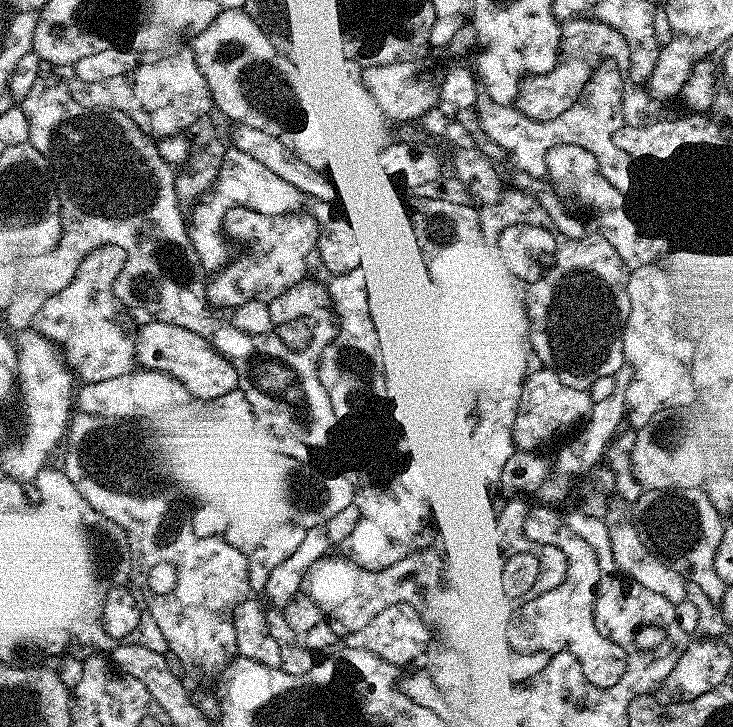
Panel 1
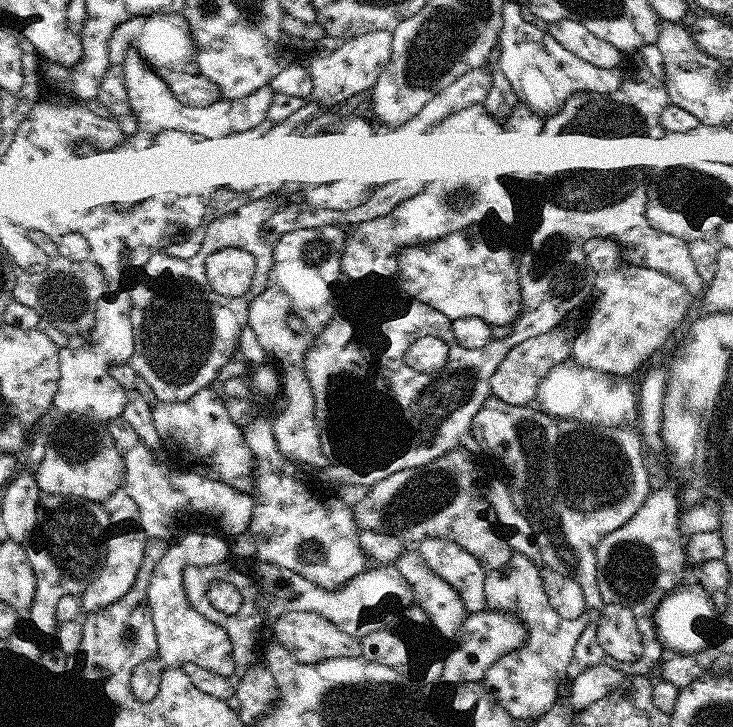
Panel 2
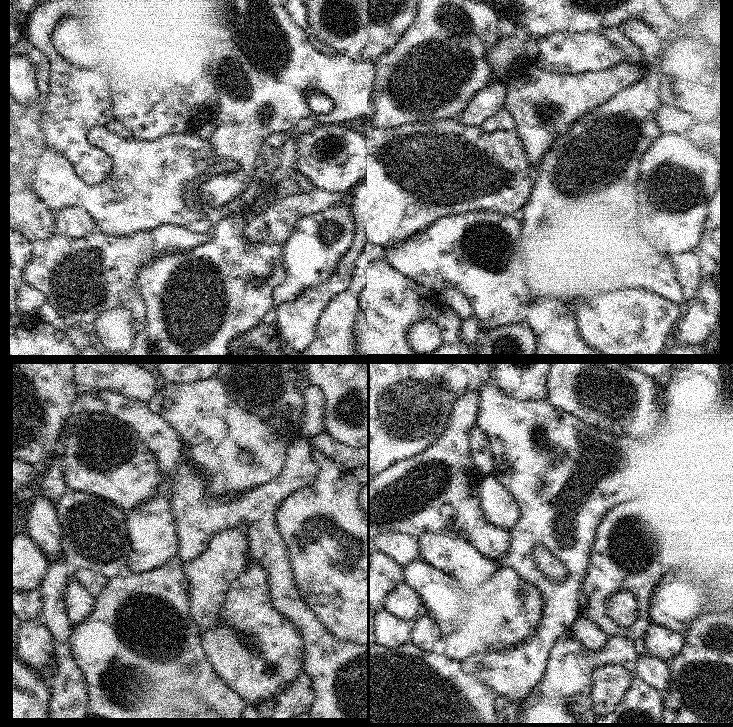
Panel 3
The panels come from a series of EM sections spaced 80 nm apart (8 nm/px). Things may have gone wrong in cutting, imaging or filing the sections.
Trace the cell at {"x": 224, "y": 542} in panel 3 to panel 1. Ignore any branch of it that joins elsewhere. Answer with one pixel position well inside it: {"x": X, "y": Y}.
{"x": 562, "y": 620}

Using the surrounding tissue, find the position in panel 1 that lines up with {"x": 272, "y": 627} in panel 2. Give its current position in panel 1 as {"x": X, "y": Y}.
{"x": 425, "y": 623}

